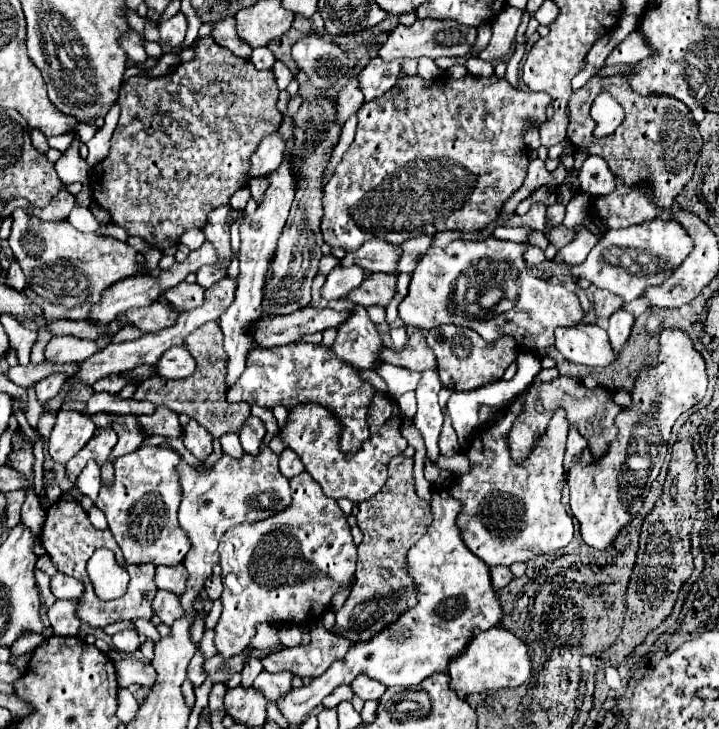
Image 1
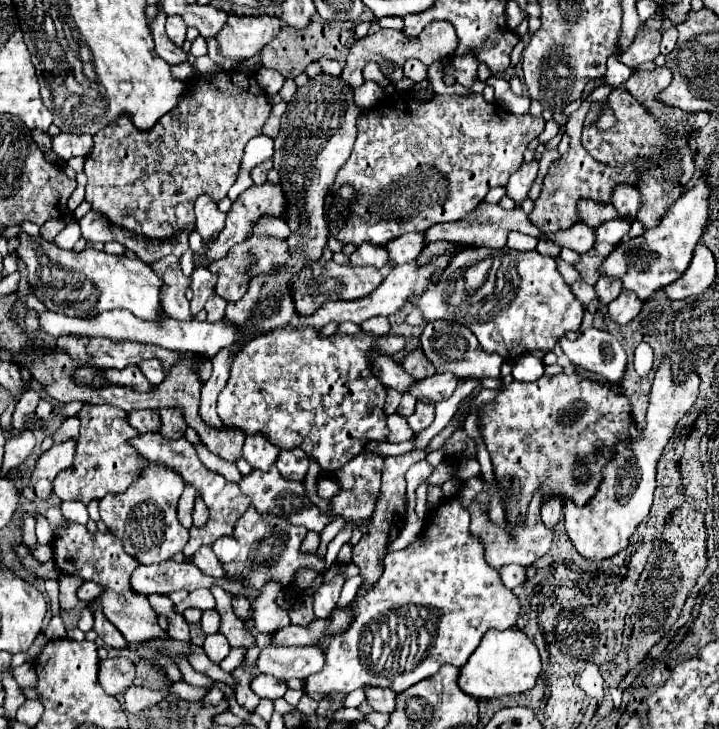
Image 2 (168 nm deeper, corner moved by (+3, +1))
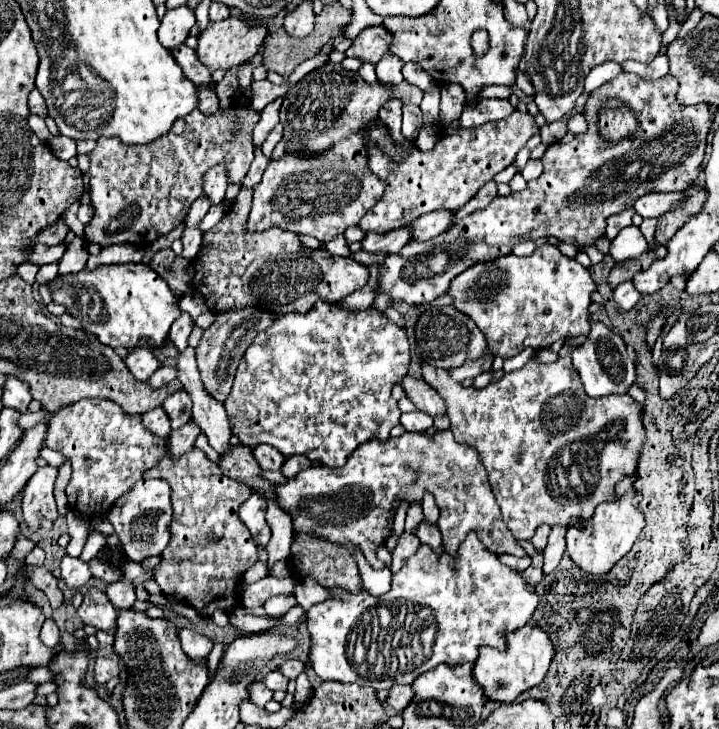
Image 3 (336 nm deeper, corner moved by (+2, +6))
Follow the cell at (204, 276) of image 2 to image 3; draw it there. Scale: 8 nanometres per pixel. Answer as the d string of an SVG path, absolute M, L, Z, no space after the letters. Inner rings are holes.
M181 312L181 316L175 320L175 324L171 326L171 332L169 332L169 340L183 352L187 348L187 340L189 340L189 334L193 330L193 320L187 312Z

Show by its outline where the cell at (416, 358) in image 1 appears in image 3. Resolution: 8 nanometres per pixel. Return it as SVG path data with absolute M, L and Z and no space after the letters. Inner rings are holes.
M571 356L559 358L553 364L539 364L531 358L521 370L509 372L481 390L475 386L463 388L459 382L451 380L447 370L427 362L421 364L421 372L425 382L445 398L455 440L479 450L503 522L517 540L531 540L539 524L569 526L577 520L589 520L601 502L613 500L615 484L625 476L635 474L645 440L641 406L637 408L637 402L629 394L601 396L599 400L587 396L587 392L583 392L583 382L577 376L579 372L571 368Z

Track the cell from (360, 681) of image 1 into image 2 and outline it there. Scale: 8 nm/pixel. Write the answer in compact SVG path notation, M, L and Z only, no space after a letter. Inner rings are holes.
M364 689L374 711L392 713L396 709L396 693L392 689Z

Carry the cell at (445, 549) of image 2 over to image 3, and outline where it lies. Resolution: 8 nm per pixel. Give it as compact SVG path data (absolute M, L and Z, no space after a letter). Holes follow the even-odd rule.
M469 532L467 540L459 544L457 556L447 556L445 550L439 556L427 544L421 544L419 550L405 560L403 568L392 575L391 589L383 596L373 596L363 586L359 592L343 592L343 588L327 588L327 592L331 592L331 598L315 604L307 612L313 670L321 680L357 682L373 686L375 690L389 690L395 684L413 684L417 676L433 670L439 664L455 666L475 662L479 646L503 648L503 634L525 626L539 604L537 594L527 588L519 572L501 564L493 552L487 552L481 540L477 540L475 532ZM399 602L401 606L397 606ZM377 606L389 608L389 612L393 614L391 626L379 626ZM347 636L357 636L357 672L351 664L351 656L347 656ZM401 636L405 636L405 646L401 646L399 642Z

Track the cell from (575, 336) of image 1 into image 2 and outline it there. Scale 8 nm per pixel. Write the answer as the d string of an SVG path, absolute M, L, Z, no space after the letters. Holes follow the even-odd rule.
M590 327L584 329L576 341L566 341L562 337L560 345L574 365L604 377L608 383L620 383L628 357L620 341L608 331Z

